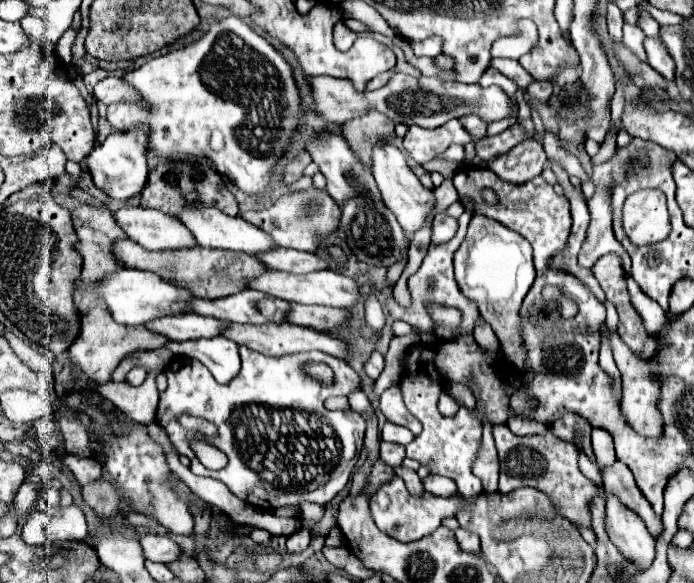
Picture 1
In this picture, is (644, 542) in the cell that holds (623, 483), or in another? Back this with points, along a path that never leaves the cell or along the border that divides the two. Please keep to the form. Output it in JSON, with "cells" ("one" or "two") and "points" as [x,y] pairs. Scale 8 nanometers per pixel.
{"cells":"two","points":[[606,492],[616,495],[617,499],[620,499],[620,502],[625,504],[625,507],[636,512],[656,540]]}

